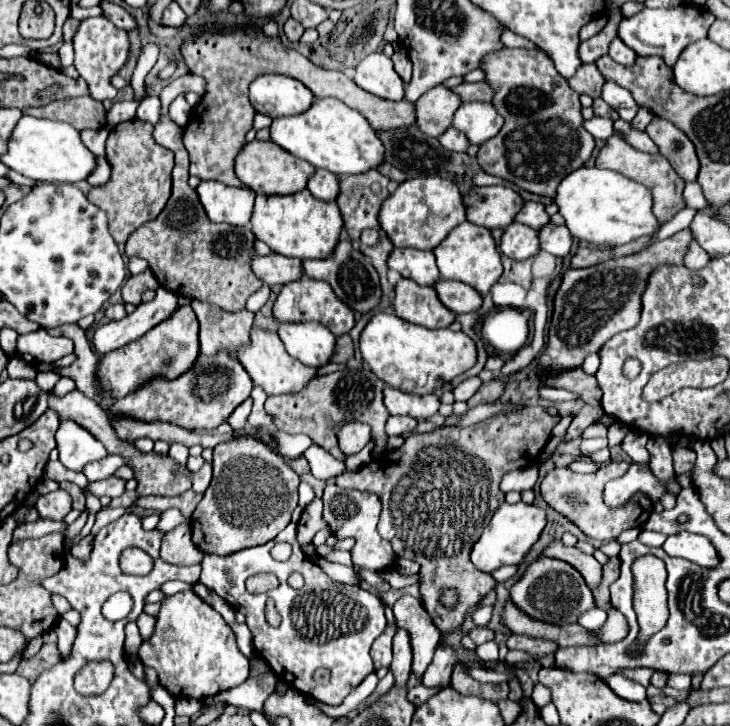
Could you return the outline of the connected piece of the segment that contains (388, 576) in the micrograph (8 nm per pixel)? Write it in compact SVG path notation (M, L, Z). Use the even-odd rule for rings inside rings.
M384 571L384 573L380 573L392 588L402 589L408 587L413 584L419 584L419 574L414 574L412 576L398 575L396 571Z

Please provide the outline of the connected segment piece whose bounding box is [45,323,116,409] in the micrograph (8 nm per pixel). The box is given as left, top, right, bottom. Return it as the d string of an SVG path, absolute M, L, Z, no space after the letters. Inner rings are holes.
M74 323L74 325L62 325L62 327L45 328L50 335L62 335L74 341L74 353L78 355L78 359L70 365L64 367L62 371L54 371L60 377L70 377L76 383L76 389L80 393L84 393L86 397L92 397L100 407L108 409L110 403L114 403L116 399L106 399L106 395L102 395L102 399L98 399L98 395L94 395L94 391L98 391L98 379L94 375L96 367L98 367L98 357L90 351L88 347L88 339L84 335L84 331Z

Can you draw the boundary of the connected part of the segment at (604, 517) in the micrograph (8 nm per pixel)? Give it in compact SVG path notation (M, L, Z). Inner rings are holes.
M624 461L622 463L608 463L608 465L600 467L600 471L592 473L592 475L574 473L569 468L552 469L542 479L540 493L542 493L544 501L552 509L556 509L564 517L568 517L590 539L596 539L596 541L612 541L622 531L644 525L644 521L650 517L650 511L652 511L652 503L650 503L650 499L646 499L646 495L638 495L638 497L630 499L630 503L626 503L626 507L616 507L616 509L606 507L606 503L602 499L602 487L610 479L622 477L628 471L628 467L630 467L630 463L624 463Z

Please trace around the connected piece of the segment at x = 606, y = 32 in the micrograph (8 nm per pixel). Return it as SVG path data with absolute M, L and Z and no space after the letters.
M616 9L616 11L612 13L612 15L616 15L616 17L614 17L598 35L594 35L592 39L580 43L580 59L582 59L582 63L594 63L594 61L600 59L602 55L606 55L608 43L616 37L616 25L618 25L618 21L620 21L618 13L622 13L622 11Z

